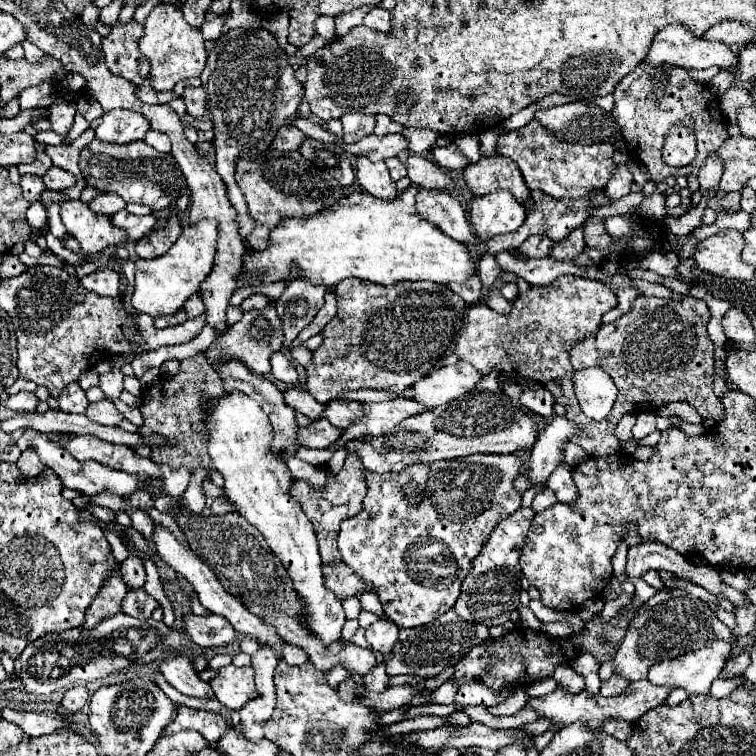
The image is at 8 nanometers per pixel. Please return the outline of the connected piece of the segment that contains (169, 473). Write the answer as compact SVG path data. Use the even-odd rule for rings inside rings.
M158 464L164 476L164 490L168 496L182 496L190 480L190 474L182 470L172 470L167 464Z

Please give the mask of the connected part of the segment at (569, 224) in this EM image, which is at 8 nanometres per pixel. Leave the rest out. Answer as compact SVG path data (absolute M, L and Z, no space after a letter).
M590 196L582 198L582 202L580 200L558 200L558 198L534 198L534 210L528 212L528 220L522 224L520 232L516 230L514 234L492 238L486 242L486 248L480 248L480 246L470 246L470 248L472 248L472 252L480 252L480 256L486 252L496 254L496 252L504 252L508 248L518 248L530 234L542 234L542 236L552 238L554 242L560 242L562 238L566 238L574 228L578 228L588 218L588 208L590 208L588 200L590 200Z

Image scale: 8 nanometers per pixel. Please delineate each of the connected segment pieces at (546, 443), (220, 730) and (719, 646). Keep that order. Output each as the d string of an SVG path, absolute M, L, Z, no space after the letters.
M552 418L552 422L538 434L538 440L532 448L532 456L528 462L526 474L532 478L532 484L546 482L548 476L556 470L560 462L564 462L564 446L570 444L570 438L578 436L582 428L566 418Z
M178 704L176 718L162 730L162 736L172 736L178 732L200 732L210 744L214 744L220 736L224 736L228 722L214 712L208 710L192 710L188 706Z
M714 642L706 648L700 648L696 652L690 652L690 654L684 654L684 656L678 656L674 660L664 660L660 664L654 664L650 670L648 670L648 682L656 684L656 686L666 686L666 688L682 688L686 690L690 696L698 696L698 694L708 694L710 692L710 686L712 682L720 676L722 668L724 668L724 662L728 660L730 652L732 652L734 644L728 644L728 642Z

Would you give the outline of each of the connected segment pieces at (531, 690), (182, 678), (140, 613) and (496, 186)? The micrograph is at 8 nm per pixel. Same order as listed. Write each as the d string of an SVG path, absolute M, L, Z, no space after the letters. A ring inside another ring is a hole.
M544 678L544 680L538 680L538 682L534 682L534 684L528 684L528 686L526 686L526 692L528 692L528 696L532 696L532 698L540 698L540 696L552 694L556 688L558 688L558 682L556 682L554 678Z
M168 656L168 660L160 666L162 676L168 684L172 684L178 692L192 696L192 698L206 698L212 696L212 688L208 682L202 682L192 668L192 662L186 656Z
M138 588L138 590L128 590L128 594L122 602L122 612L132 618L146 620L146 618L150 618L150 614L156 606L158 606L158 602L152 596L148 596L142 588Z
M496 154L492 158L482 156L476 164L464 168L464 180L474 196L484 196L496 190L508 190L520 204L530 196L530 190L516 162L502 154Z

